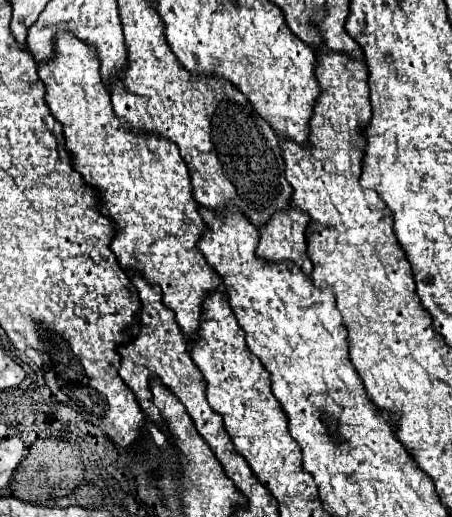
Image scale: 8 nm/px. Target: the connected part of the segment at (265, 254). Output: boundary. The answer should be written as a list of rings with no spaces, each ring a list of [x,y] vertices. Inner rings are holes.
[[[289,206],[289,210],[283,210],[281,214],[273,214],[269,226],[263,226],[259,230],[261,236],[257,256],[269,262],[291,260],[305,274],[311,274],[313,264],[307,256],[307,244],[305,244],[307,222],[309,216],[293,206]]]

